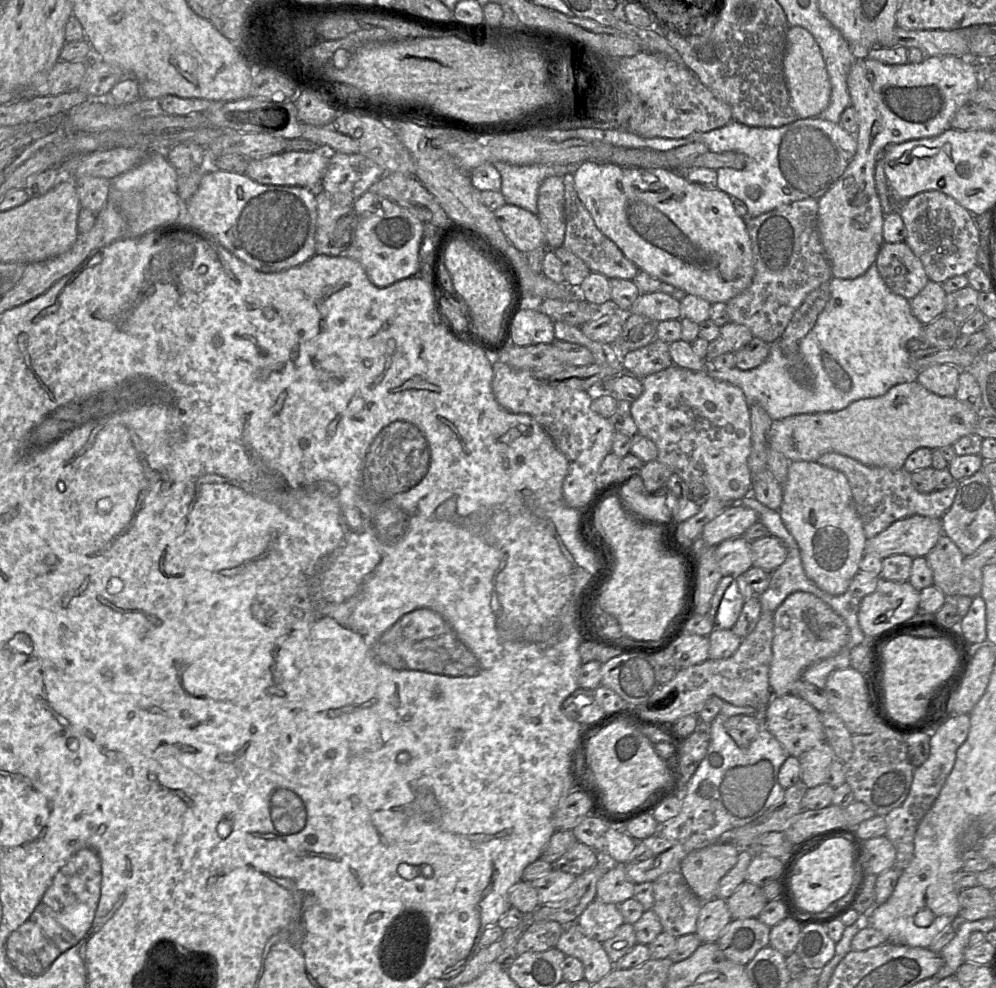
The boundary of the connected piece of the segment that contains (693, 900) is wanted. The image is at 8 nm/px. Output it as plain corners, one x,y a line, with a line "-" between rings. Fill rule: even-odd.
680,869
669,871
653,882
654,906
663,930
674,937
696,933
703,902
688,885

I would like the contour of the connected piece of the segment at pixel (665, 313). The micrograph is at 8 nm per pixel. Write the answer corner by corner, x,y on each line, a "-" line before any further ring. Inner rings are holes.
665,292
641,294
630,312
648,317
656,322
681,318
680,302

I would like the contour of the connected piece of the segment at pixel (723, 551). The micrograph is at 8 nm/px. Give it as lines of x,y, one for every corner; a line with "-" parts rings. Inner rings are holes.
743,536
721,542
715,547
715,554
723,576
737,577
753,566
751,542

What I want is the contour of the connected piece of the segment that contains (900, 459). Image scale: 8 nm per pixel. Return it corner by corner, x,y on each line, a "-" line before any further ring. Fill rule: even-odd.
918,381
904,382
892,387
885,395
862,399
837,412
798,414
773,421
770,429
770,447
790,461
816,462
828,452
836,452
853,458
864,465
891,470
904,468
908,456
919,448
930,450
952,446
966,435
974,434
979,413
973,411
956,397
941,397

